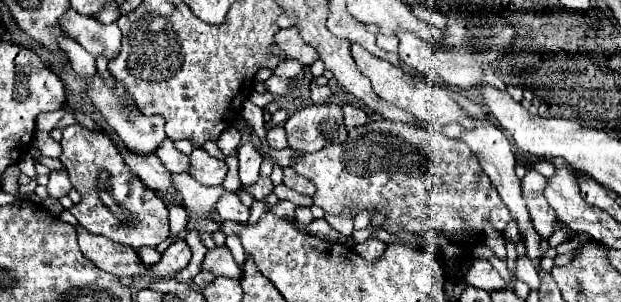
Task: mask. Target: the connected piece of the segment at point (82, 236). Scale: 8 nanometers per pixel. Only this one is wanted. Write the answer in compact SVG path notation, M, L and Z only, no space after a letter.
M77 226L77 234L81 252L105 272L115 276L141 276L145 272L145 266L133 248L117 244L105 236L93 236L81 226Z

